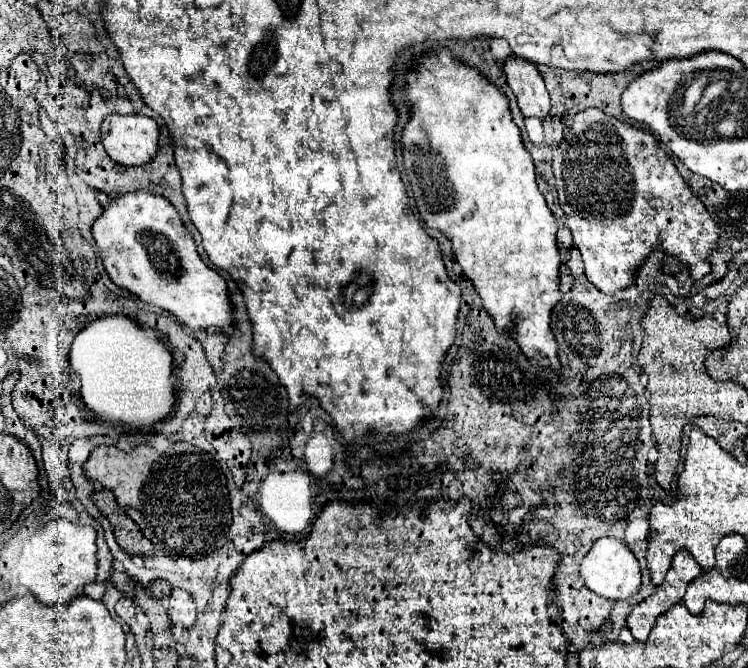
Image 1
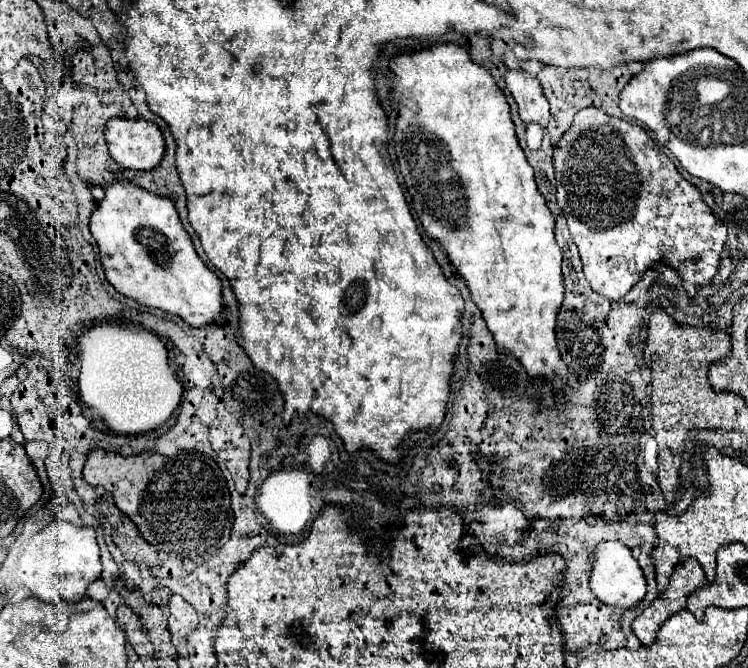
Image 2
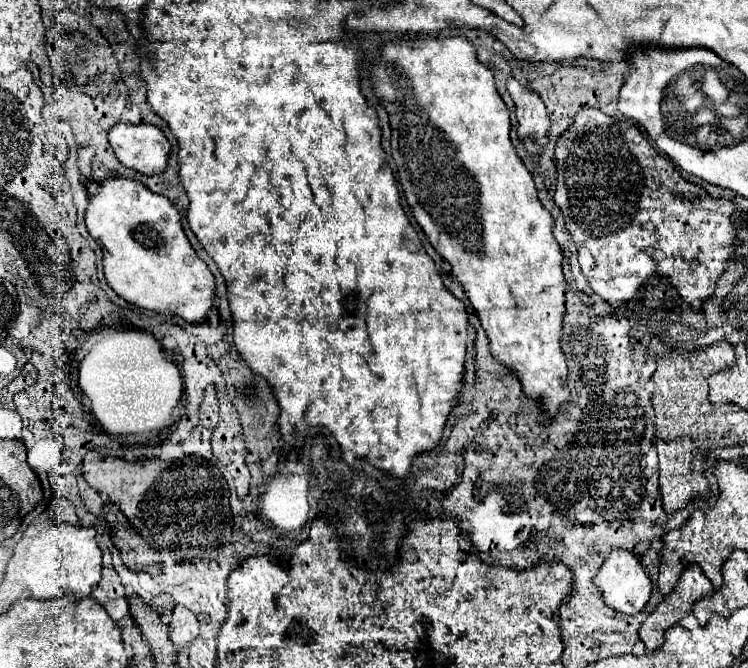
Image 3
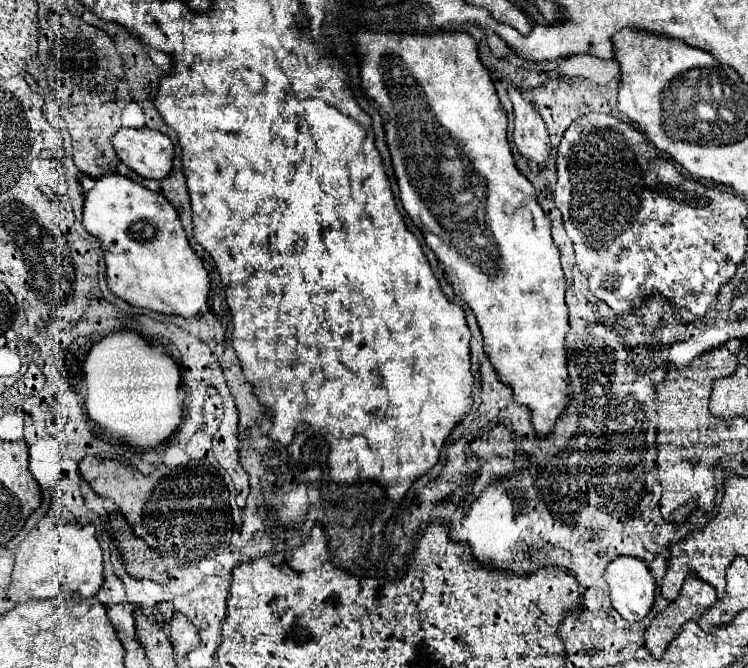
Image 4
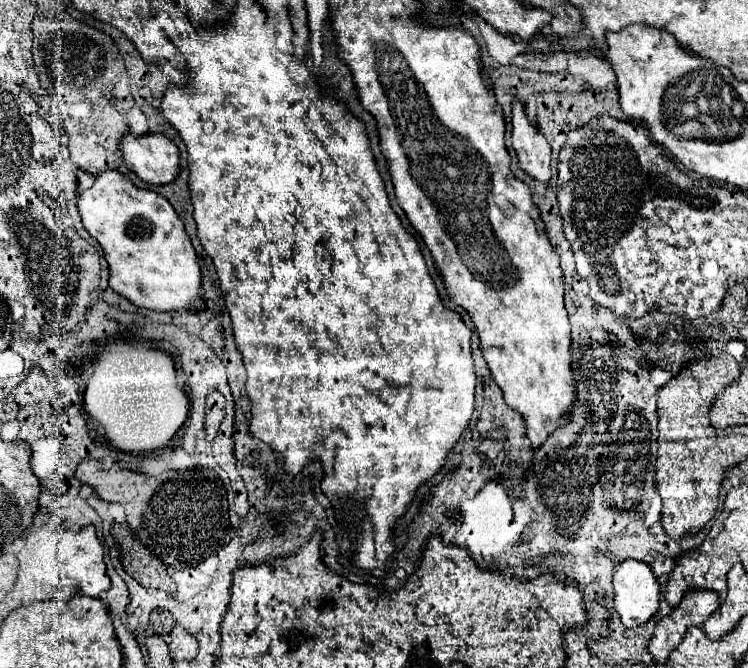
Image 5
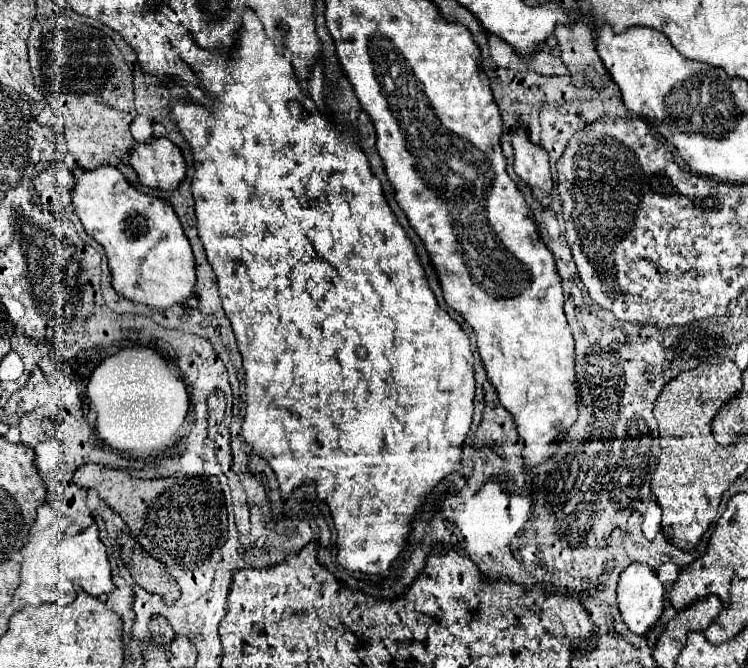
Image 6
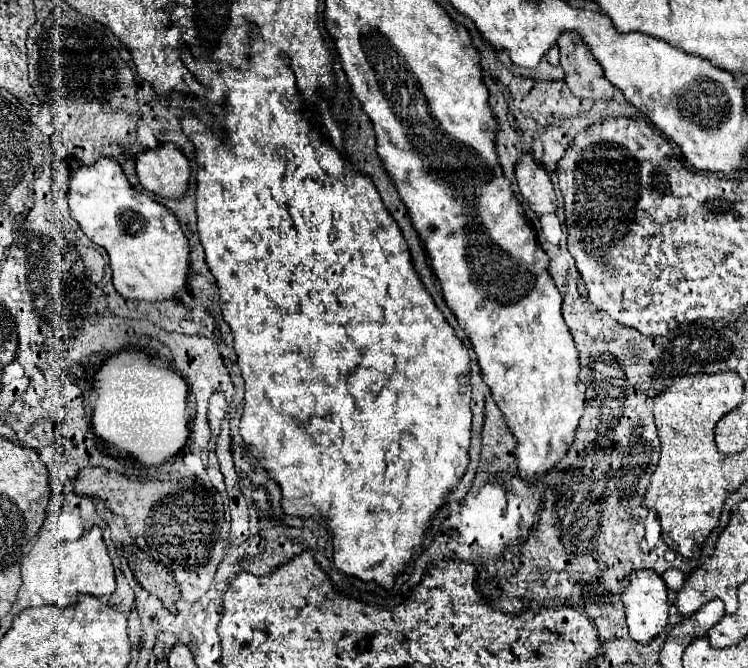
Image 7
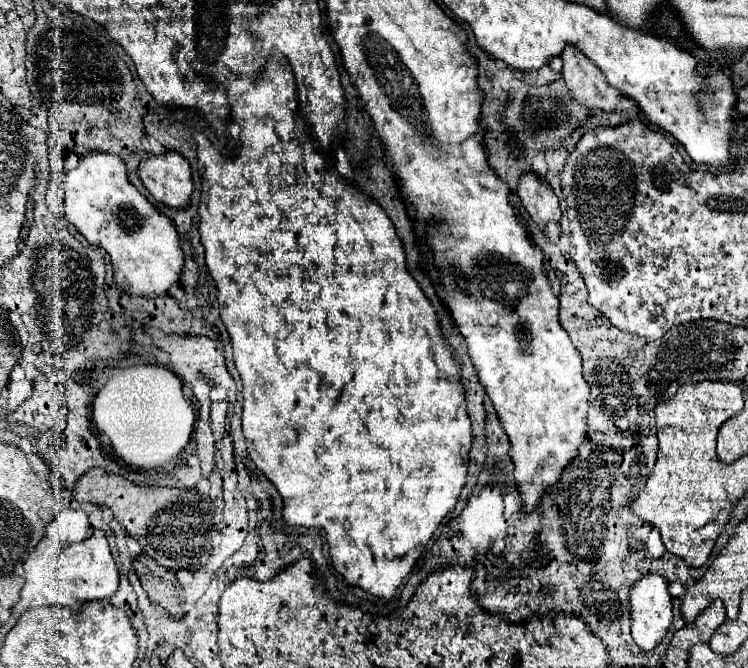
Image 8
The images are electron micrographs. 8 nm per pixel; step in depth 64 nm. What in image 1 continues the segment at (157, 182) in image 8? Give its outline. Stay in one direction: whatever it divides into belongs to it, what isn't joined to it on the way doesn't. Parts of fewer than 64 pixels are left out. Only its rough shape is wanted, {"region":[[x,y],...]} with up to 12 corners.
{"region":[[110,114],[102,144],[122,166],[150,164],[160,130],[152,118]]}

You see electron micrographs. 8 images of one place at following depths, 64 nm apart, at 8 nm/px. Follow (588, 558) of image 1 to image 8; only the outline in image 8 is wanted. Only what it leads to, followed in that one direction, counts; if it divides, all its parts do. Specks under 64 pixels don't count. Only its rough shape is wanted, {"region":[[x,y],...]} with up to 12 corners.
{"region":[[646,574],[630,592],[632,638],[644,652],[672,624],[668,580]]}

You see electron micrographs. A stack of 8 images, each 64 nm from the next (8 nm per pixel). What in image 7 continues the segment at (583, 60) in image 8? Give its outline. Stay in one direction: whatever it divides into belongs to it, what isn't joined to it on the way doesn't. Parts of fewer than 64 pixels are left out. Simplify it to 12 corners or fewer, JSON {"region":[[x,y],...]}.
{"region":[[576,34],[558,40],[576,98],[612,98],[614,86]]}

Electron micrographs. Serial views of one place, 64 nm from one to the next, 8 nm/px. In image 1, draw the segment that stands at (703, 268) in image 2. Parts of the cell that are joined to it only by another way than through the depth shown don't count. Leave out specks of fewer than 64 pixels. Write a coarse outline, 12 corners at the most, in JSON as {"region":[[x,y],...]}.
{"region":[[598,108],[554,150],[600,292],[652,252],[710,274],[720,230],[670,156]]}

